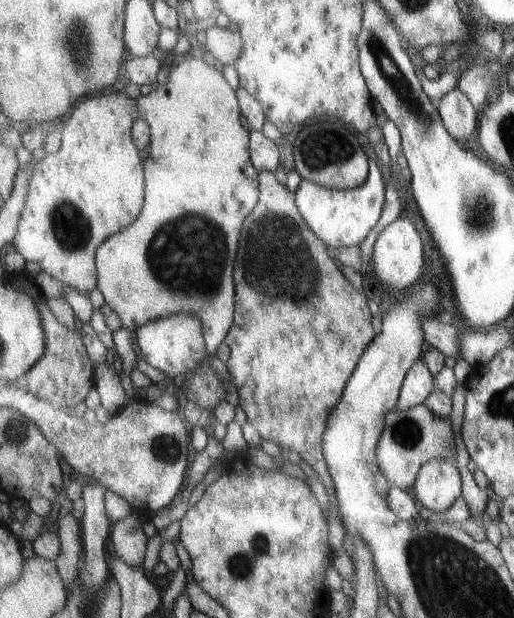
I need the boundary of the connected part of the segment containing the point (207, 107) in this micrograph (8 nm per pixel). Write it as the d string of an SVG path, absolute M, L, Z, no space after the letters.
M186 55L175 59L168 82L151 90L147 96L140 95L138 98L138 111L141 119L151 124L153 130L153 146L151 154L145 160L145 182L147 182L147 200L143 205L143 212L133 226L118 232L115 236L107 239L96 252L96 267L98 268L98 290L104 297L105 304L109 305L120 316L124 328L130 330L133 335L144 324L154 320L164 319L168 316L177 315L180 312L188 312L198 316L202 320L202 329L206 339L208 354L215 357L219 346L223 344L233 327L235 318L235 282L233 282L233 266L237 260L239 250L239 236L243 230L245 220L249 214L257 208L260 199L260 172L253 168L251 152L249 152L249 132L245 130L245 121L242 114L242 105L238 99L238 93L229 86L221 70L203 62L199 56Z

